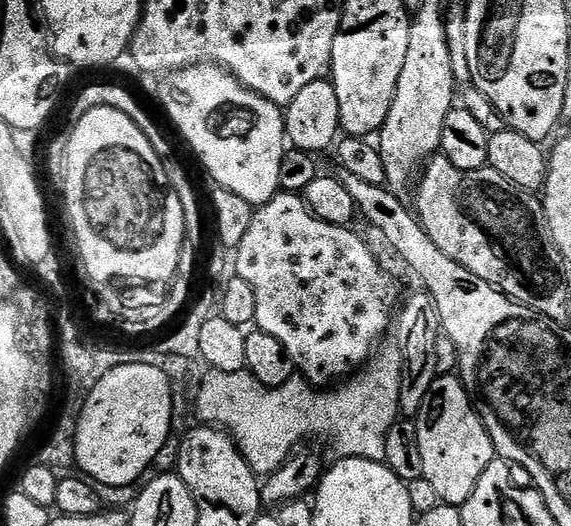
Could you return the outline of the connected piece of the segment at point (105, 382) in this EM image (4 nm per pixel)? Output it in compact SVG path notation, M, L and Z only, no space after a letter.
M122 364L106 371L85 398L76 419L75 465L101 487L139 483L143 474L153 469L162 444L173 433L168 377L147 364Z

